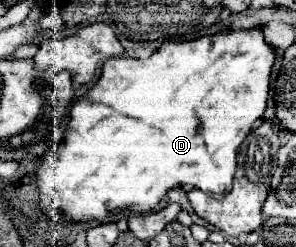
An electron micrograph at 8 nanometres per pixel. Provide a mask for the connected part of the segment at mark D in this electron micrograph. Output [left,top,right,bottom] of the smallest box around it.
[37,29,275,225]

